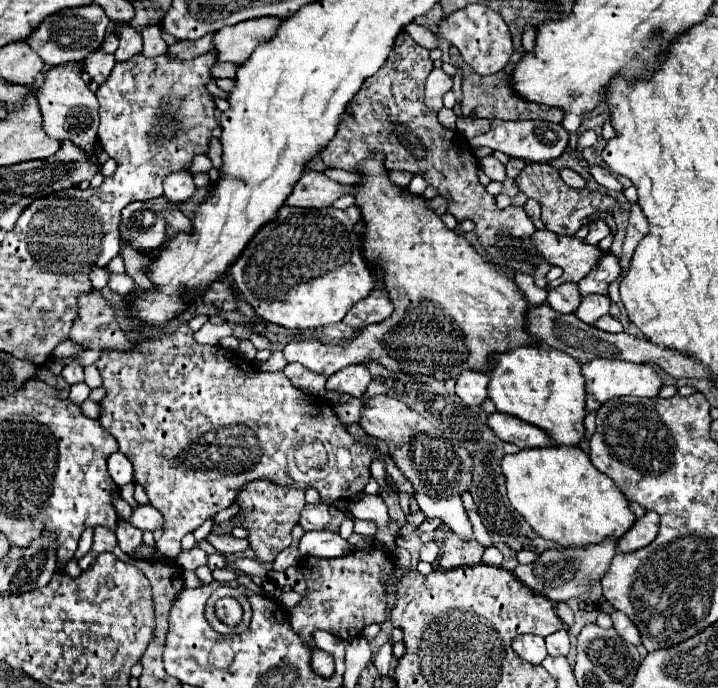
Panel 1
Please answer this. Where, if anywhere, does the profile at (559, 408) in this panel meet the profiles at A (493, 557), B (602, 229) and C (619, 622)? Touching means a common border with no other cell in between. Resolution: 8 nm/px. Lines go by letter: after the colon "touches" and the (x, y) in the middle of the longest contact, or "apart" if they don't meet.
A: apart
B: apart
C: apart

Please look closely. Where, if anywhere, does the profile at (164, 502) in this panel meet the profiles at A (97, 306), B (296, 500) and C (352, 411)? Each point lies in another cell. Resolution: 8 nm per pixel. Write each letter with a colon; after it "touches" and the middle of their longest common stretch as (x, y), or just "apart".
A: touches (118, 349)
B: touches (271, 482)
C: touches (337, 415)

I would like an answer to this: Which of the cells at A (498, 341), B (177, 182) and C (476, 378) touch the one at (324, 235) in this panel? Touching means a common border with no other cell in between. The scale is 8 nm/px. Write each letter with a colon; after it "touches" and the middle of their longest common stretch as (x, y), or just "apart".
A: touches (360, 210)
B: apart
C: apart

